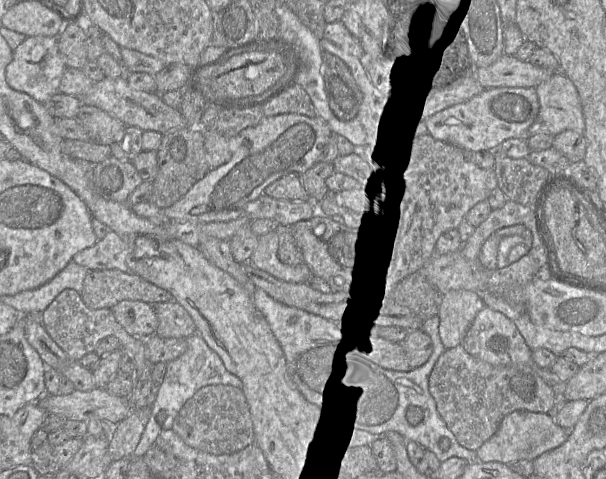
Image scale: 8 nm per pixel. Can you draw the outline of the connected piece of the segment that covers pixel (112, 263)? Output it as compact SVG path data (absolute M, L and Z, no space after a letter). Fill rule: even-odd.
M111 230L93 246L75 254L72 261L89 270L118 269L131 272L127 256L133 253L134 247L135 239L131 236L120 236Z

